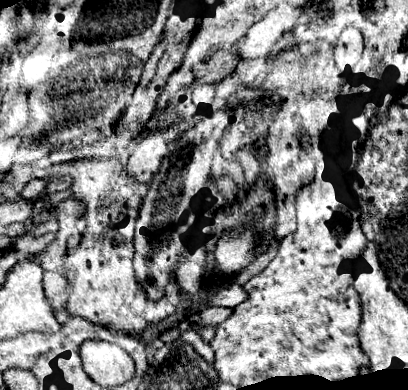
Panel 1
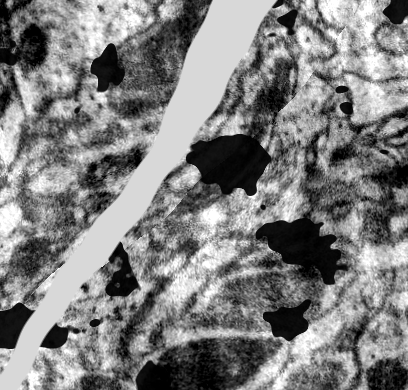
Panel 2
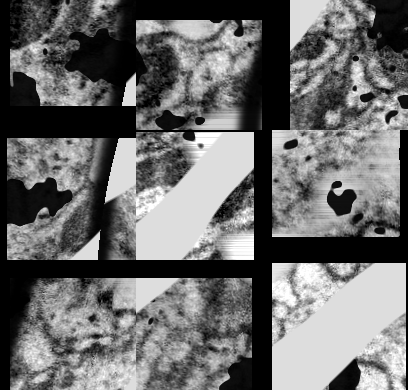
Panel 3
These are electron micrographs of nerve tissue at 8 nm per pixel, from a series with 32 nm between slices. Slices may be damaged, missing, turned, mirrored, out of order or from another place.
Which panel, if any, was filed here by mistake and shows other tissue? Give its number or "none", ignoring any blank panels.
none

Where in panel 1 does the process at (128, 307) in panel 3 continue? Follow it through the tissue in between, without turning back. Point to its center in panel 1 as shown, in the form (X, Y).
(21, 304)

